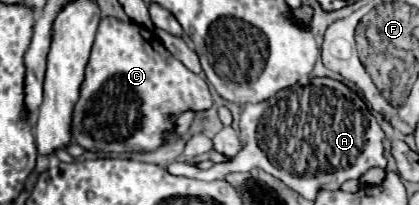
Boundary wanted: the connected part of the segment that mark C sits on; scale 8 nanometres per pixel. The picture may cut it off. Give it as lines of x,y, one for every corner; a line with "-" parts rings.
103,18
99,22
95,44
85,68
85,80
81,84
79,100
73,108
71,138
85,150
107,154
107,152
149,152
163,144
163,134
173,128
175,118
185,110
207,110
213,104
207,82
187,70
167,48
159,42
159,36
137,22
121,22
117,18

